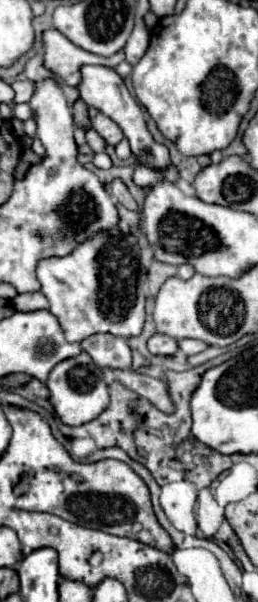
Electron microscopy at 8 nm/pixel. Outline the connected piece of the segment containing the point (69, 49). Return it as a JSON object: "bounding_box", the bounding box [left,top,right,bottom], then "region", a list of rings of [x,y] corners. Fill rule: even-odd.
{"bounding_box":[42,29,124,85],"region":[[[46,29],[42,33],[42,65],[50,73],[60,77],[66,85],[80,83],[80,67],[86,63],[116,67],[122,61],[124,61],[124,51],[118,51],[112,57],[100,57],[76,47],[56,29]]]}

